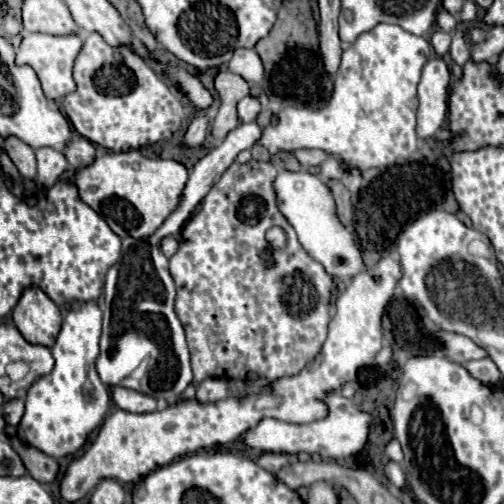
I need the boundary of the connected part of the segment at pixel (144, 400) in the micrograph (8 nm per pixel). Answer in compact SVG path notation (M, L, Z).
M112 387L112 399L120 409L130 413L152 413L158 409L156 399L126 387Z

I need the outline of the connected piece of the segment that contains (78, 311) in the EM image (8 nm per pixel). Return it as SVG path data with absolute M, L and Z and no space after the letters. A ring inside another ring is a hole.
M96 301L70 309L52 347L52 355L56 359L52 373L38 379L28 389L26 413L18 425L18 437L50 457L76 453L86 443L88 435L104 421L110 407L110 391L94 369L94 361L100 353L100 327L102 311Z

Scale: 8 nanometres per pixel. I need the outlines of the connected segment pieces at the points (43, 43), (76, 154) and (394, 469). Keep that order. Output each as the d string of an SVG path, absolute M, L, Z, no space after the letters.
M28 33L24 35L20 47L18 47L18 53L16 53L16 63L18 65L30 65L40 83L42 83L42 89L46 93L48 99L60 99L68 93L72 93L76 89L76 83L72 79L72 65L74 65L74 59L76 55L80 53L84 41L78 33L72 33L72 35L46 35L46 33Z
M78 133L72 135L72 139L66 143L66 149L64 149L64 157L68 159L70 167L74 167L74 169L92 163L94 161L94 153L96 153L94 145L88 139L80 137Z
M390 461L388 465L386 465L386 477L390 479L390 483L396 487L396 489L404 489L406 487L406 481L408 481L408 473L404 471L404 467L400 465L400 463L394 463L394 461Z

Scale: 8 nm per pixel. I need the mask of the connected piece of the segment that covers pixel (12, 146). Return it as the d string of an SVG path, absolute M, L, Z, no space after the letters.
M8 137L4 139L4 151L12 159L12 163L18 167L22 179L36 181L36 155L32 147L28 147L16 137Z

